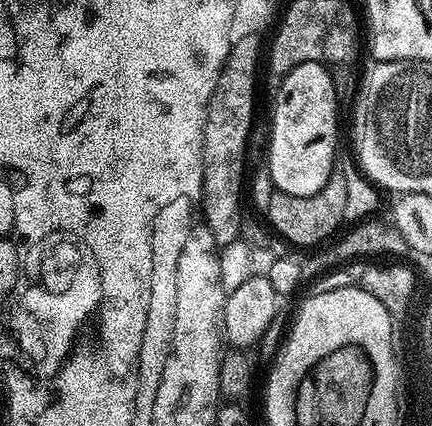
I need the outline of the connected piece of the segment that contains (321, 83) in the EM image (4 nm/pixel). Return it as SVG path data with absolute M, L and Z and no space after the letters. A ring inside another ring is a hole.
M323 62L300 63L288 75L274 98L274 126L270 129L270 157L273 188L288 195L316 195L334 166L338 145L338 104L334 77Z

